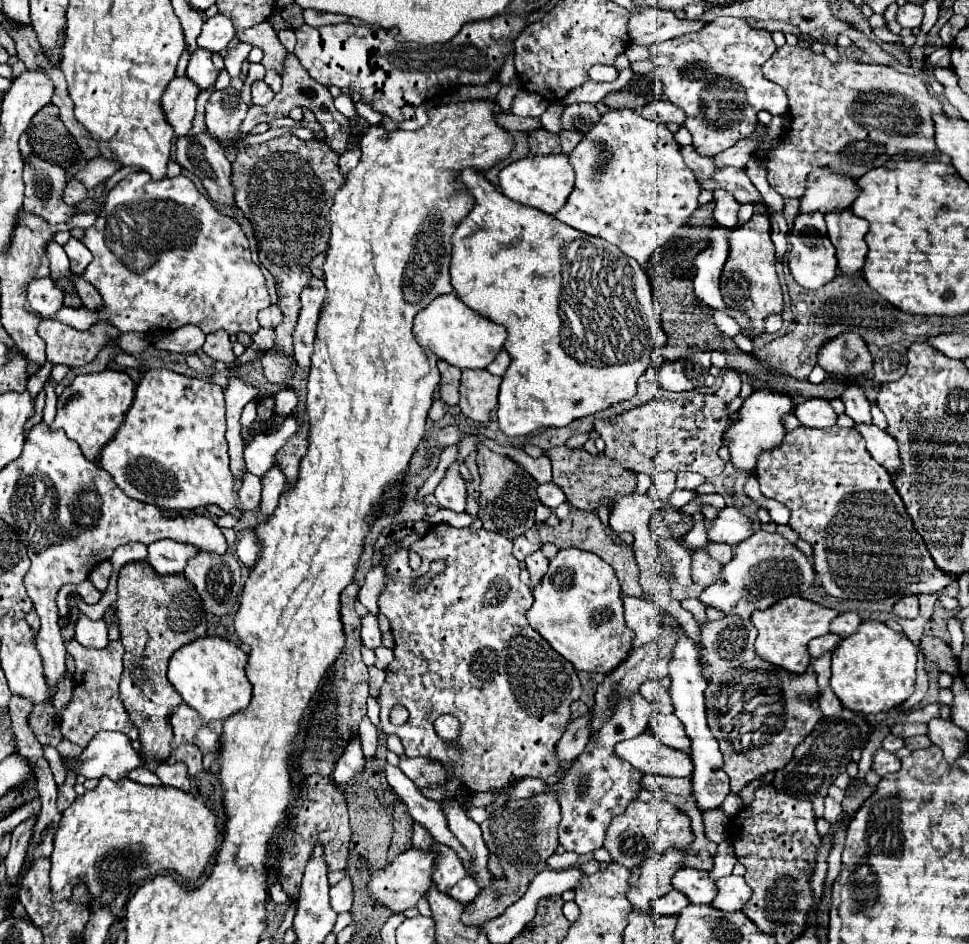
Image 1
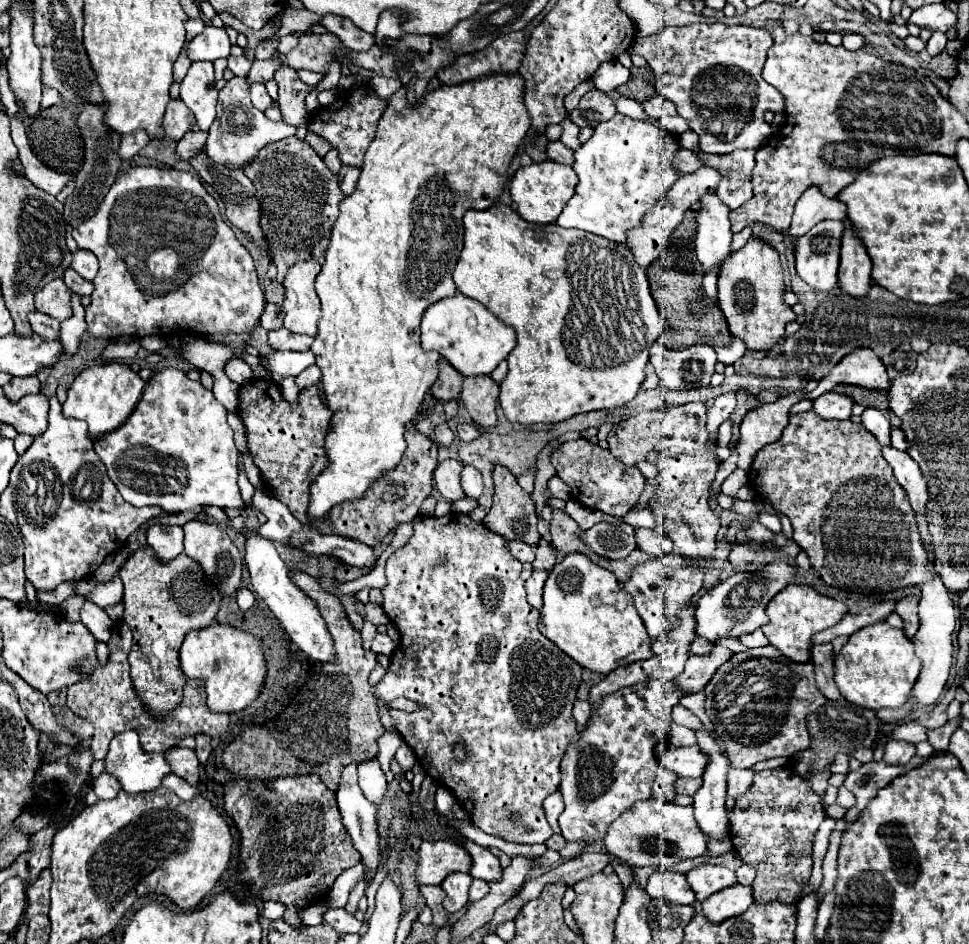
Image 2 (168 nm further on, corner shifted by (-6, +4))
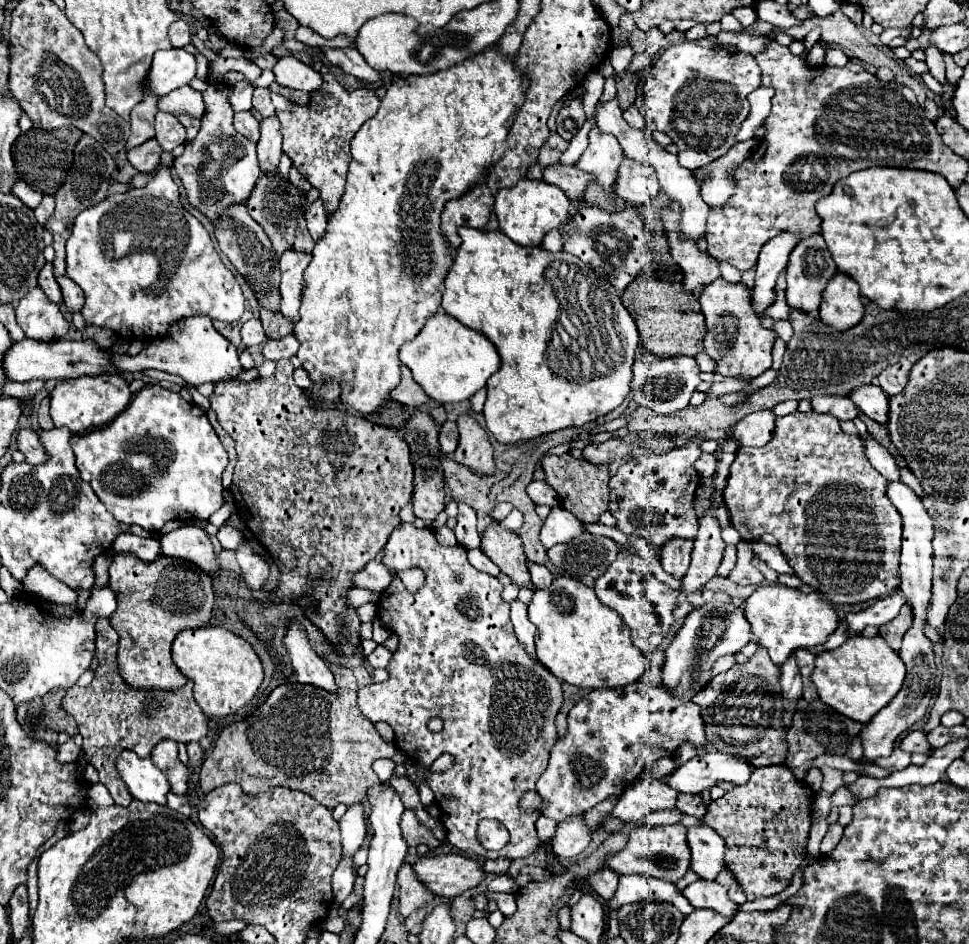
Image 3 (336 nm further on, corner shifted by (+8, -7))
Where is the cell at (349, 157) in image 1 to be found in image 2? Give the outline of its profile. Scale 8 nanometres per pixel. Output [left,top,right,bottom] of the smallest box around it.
[339,164,361,196]

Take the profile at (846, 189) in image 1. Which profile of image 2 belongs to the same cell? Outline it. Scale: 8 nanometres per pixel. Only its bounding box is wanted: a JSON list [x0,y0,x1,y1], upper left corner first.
[789,188,847,242]

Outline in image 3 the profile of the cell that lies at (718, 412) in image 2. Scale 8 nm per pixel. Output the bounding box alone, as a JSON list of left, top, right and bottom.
[609,435,705,547]

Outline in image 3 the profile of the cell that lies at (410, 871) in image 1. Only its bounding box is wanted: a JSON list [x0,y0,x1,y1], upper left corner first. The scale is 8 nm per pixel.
[413,855,487,899]

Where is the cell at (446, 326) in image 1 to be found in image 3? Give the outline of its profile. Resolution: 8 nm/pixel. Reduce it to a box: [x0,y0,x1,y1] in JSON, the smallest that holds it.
[399,313,501,403]

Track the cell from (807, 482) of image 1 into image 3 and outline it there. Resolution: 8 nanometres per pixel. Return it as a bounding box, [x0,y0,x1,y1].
[723,411,901,603]

